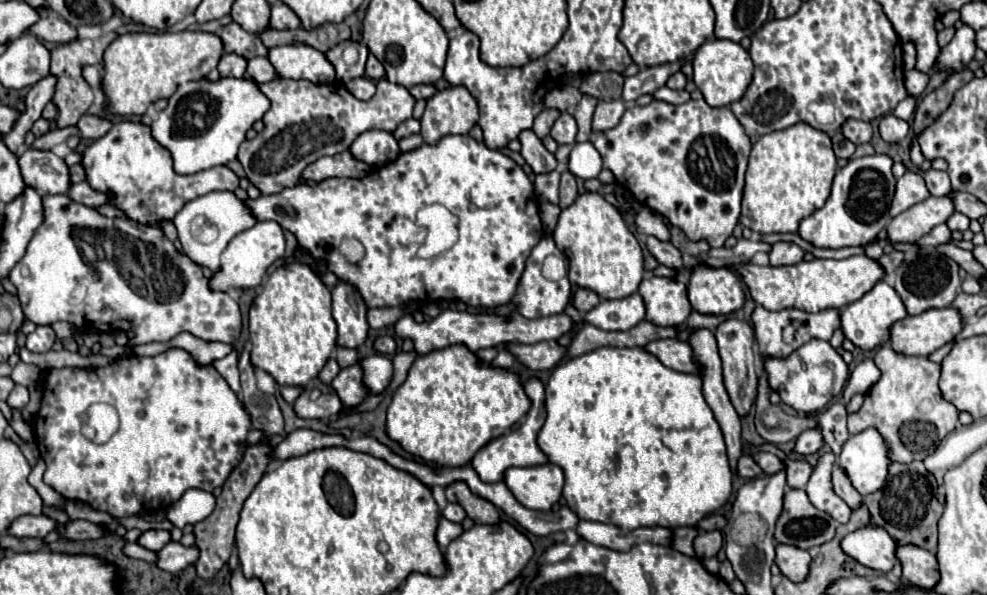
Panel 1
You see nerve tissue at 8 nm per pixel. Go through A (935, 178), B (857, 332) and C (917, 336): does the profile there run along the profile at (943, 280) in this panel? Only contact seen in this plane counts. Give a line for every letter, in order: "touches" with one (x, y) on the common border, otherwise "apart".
A: apart
B: touches (900, 298)
C: touches (929, 309)

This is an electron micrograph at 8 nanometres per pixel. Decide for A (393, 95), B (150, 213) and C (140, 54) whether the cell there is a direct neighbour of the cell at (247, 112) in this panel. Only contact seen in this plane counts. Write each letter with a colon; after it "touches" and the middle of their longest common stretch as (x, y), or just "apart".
A: touches (266, 97)
B: touches (172, 158)
C: touches (191, 80)

